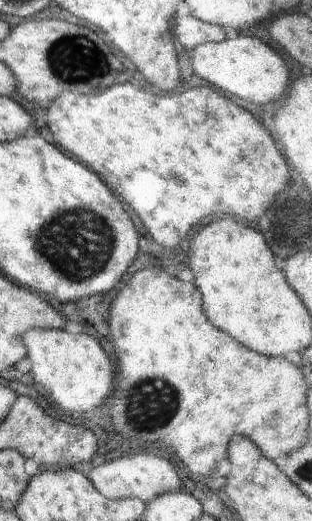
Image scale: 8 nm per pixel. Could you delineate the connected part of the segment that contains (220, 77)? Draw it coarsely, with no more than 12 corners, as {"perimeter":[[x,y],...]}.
{"perimeter":[[254,36],[190,51],[194,74],[246,102],[289,90],[290,70]]}

